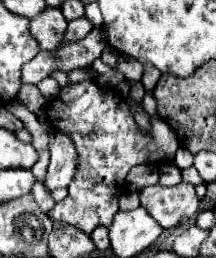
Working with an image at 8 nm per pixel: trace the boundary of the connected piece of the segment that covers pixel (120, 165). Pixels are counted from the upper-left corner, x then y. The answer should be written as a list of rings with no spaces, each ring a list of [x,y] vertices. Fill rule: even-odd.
[[[92,80],[64,86],[60,94],[48,102],[46,118],[54,130],[72,138],[78,152],[78,166],[68,186],[68,196],[54,204],[48,218],[52,222],[72,224],[84,234],[92,234],[98,226],[110,228],[112,218],[118,212],[118,198],[124,192],[124,178],[132,166],[168,162],[180,148],[180,140],[172,126],[152,118],[152,136],[142,134],[132,118],[126,98],[116,94],[114,88],[100,86]]]

